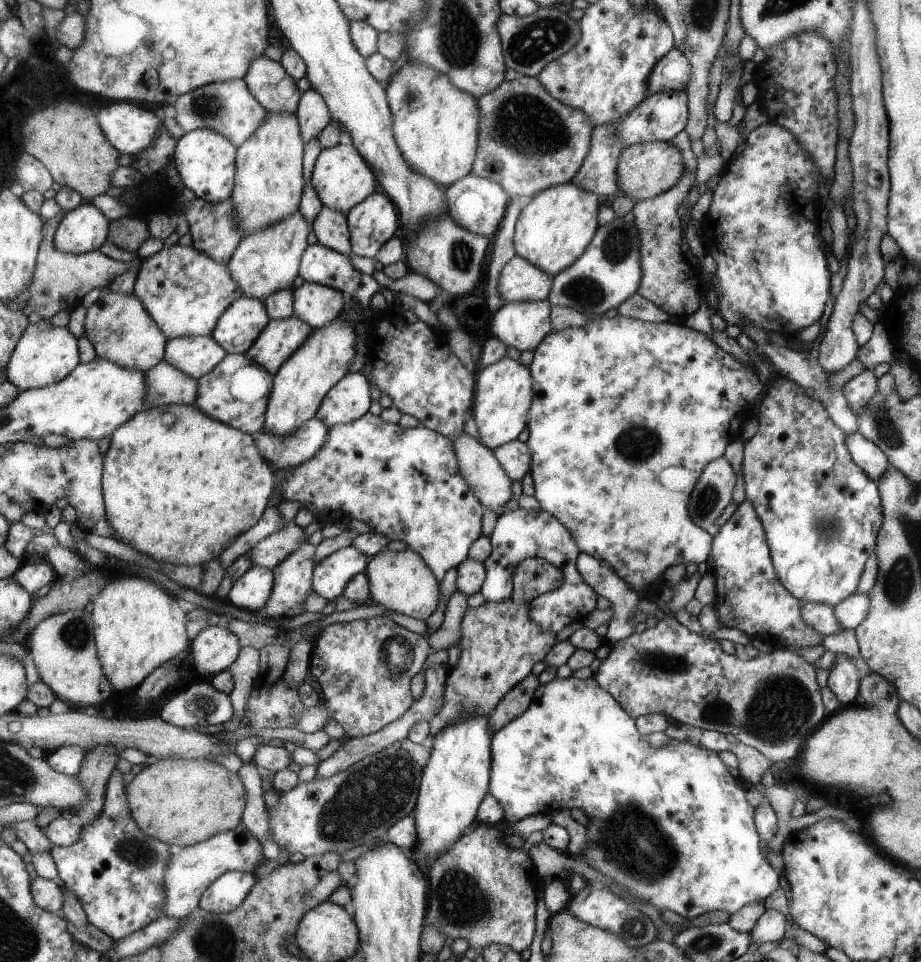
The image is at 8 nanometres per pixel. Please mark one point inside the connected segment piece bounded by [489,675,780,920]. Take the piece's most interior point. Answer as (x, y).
(671, 825)

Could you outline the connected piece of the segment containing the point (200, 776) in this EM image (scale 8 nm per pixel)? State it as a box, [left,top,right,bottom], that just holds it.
[126,759,246,849]

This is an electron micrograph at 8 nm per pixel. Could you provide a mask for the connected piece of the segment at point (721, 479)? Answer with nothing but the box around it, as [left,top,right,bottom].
[689,455,735,530]

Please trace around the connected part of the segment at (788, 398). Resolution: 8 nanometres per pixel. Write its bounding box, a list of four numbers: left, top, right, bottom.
[741,377,883,606]

